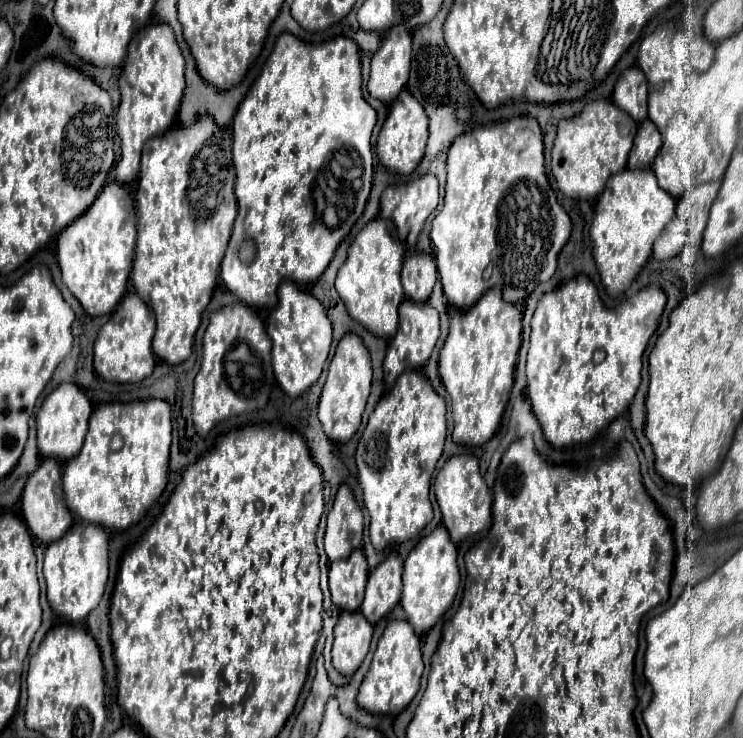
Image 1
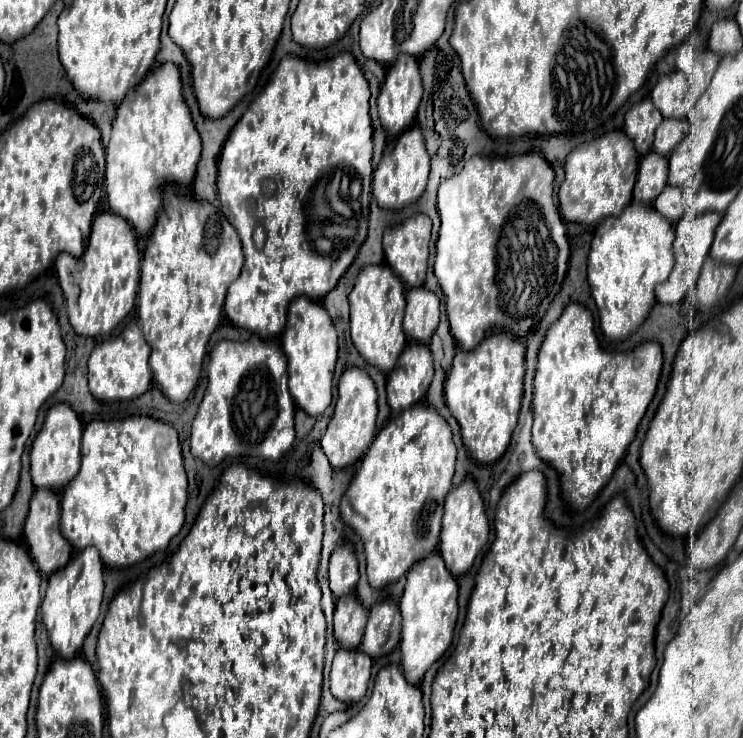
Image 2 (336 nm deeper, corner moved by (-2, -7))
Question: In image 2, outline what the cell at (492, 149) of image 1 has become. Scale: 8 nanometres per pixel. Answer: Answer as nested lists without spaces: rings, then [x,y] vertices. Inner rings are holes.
[[[537,152],[491,160],[473,156],[465,168],[439,186],[439,240],[435,276],[447,298],[447,316],[457,346],[465,352],[479,346],[485,334],[503,330],[519,340],[537,328],[551,300],[561,290],[569,264],[567,228],[553,204],[553,170]]]

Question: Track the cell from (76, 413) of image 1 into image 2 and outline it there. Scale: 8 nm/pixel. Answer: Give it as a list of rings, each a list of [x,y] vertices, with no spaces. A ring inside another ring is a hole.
[[[55,404],[45,416],[45,424],[37,434],[31,448],[31,478],[35,488],[47,488],[61,492],[79,472],[79,446],[81,446],[83,424],[69,404]]]

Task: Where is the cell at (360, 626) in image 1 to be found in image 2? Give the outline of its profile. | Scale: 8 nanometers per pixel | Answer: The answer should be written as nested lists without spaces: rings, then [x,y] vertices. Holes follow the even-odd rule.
[[[337,650],[331,666],[331,694],[341,702],[359,702],[369,686],[373,660],[359,650]]]

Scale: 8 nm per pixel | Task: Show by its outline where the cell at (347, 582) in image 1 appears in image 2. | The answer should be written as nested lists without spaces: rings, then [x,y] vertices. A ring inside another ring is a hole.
[[[343,596],[335,606],[335,642],[339,648],[357,650],[367,624],[367,608],[357,600],[357,596]]]

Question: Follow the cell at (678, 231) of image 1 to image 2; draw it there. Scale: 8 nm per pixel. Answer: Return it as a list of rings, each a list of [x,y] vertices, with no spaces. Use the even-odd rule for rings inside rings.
[[[707,212],[707,214],[695,216],[693,220],[681,220],[675,226],[675,232],[677,232],[677,238],[675,238],[675,268],[673,268],[669,280],[655,288],[655,294],[657,294],[659,302],[675,304],[697,284],[699,274],[701,274],[701,266],[703,266],[703,262],[705,262],[705,258],[709,254],[709,248],[713,244],[715,230],[717,230],[719,222],[721,222],[719,212]]]

